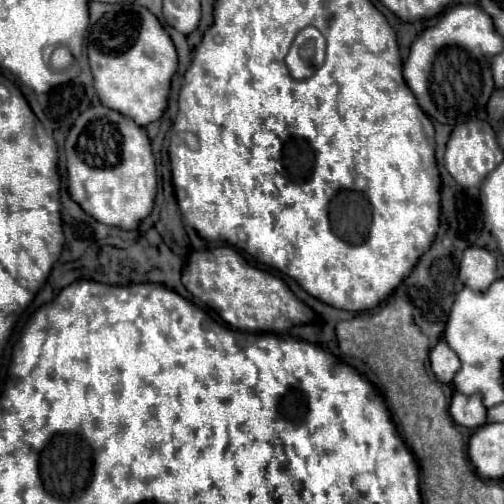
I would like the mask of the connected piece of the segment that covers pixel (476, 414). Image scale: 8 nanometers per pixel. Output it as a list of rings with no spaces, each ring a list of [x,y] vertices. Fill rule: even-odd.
[[[455,393],[449,405],[449,413],[457,425],[463,425],[467,429],[477,429],[485,425],[487,409],[481,403],[481,395]]]

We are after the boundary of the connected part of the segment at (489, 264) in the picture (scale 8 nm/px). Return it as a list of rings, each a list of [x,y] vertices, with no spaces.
[[[469,247],[459,263],[459,279],[475,293],[483,293],[497,279],[495,257],[481,247]]]

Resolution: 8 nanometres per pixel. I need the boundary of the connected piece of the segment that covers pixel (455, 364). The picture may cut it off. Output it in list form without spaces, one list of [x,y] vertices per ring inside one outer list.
[[[439,341],[433,349],[431,349],[431,369],[435,373],[435,377],[441,383],[451,383],[455,373],[459,371],[461,361],[459,357],[449,349],[449,345],[445,341]]]

